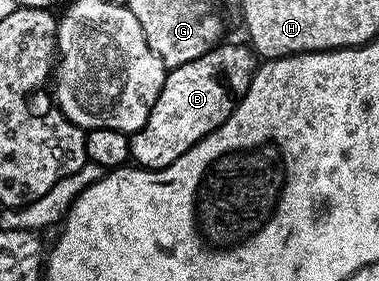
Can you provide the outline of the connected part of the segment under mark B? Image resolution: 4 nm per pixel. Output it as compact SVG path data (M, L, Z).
M219 43L200 55L200 59L167 72L164 87L144 127L130 137L131 158L141 168L168 167L168 163L180 159L200 138L207 137L230 118L238 98L243 97L252 83L256 54L249 44L226 44Z

